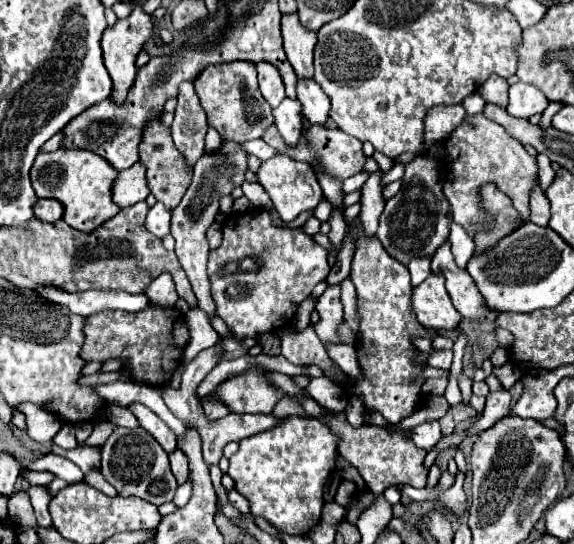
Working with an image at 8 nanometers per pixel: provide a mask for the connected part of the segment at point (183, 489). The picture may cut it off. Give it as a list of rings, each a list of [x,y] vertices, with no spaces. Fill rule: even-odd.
[[[190,477],[184,485],[178,487],[176,497],[174,497],[174,503],[176,503],[178,507],[184,507],[184,505],[190,501],[190,497],[192,497],[192,477]]]

